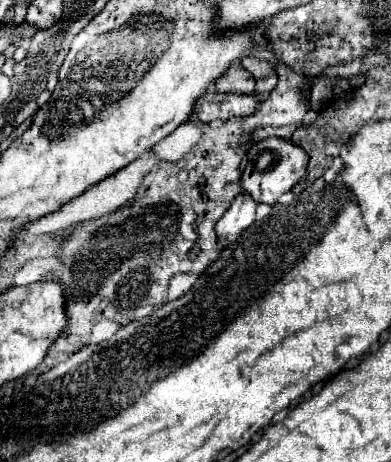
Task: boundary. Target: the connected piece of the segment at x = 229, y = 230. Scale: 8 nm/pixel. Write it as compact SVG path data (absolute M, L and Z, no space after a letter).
M246 192L238 194L228 212L218 220L216 232L220 236L226 236L228 242L234 242L256 220L256 206L258 202L246 196Z

